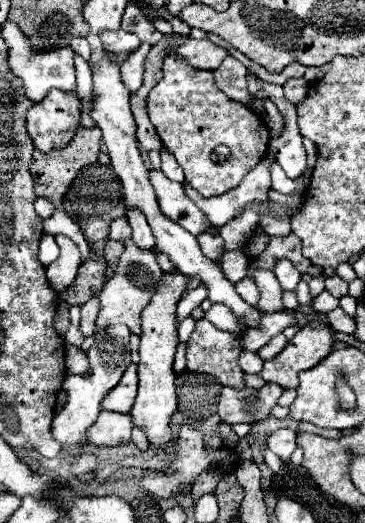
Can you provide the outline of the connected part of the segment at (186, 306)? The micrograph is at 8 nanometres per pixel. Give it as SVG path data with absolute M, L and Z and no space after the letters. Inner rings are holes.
M199 285L199 287L193 289L193 291L189 291L189 293L181 299L181 303L179 303L179 307L177 307L177 317L179 317L179 321L183 321L187 315L191 315L191 311L193 311L195 307L199 307L203 299L207 299L207 289L203 289L203 285Z

